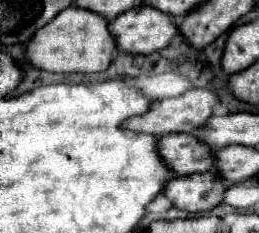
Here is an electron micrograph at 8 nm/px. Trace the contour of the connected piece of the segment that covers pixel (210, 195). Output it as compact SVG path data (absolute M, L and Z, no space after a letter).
M213 172L177 176L167 182L163 196L167 196L175 208L185 212L205 212L221 200L221 178Z

